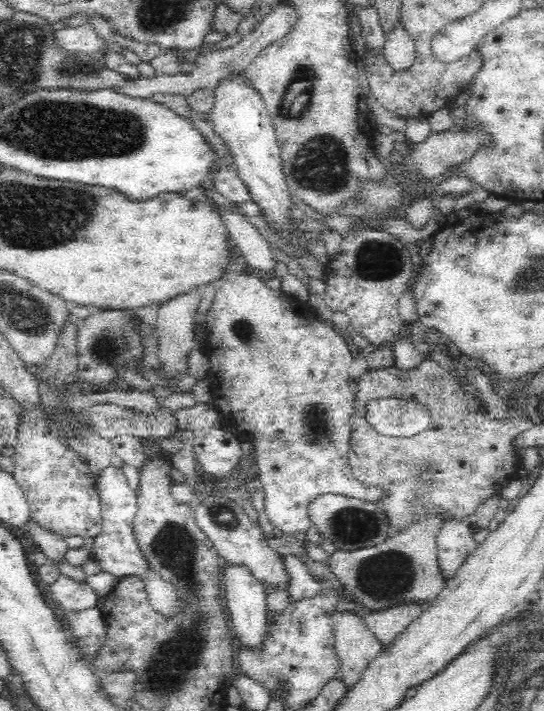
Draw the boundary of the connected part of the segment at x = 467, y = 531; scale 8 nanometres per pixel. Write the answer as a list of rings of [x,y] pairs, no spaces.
[[[451,518],[446,520],[437,534],[439,568],[448,579],[462,561],[476,550],[477,542],[471,533],[472,526],[466,519]]]

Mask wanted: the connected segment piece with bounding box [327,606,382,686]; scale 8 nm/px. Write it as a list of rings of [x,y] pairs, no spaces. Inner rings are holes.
[[[334,606],[328,613],[327,620],[334,637],[339,673],[350,686],[362,676],[367,661],[378,656],[382,643],[370,630],[363,616],[345,609],[336,610]]]

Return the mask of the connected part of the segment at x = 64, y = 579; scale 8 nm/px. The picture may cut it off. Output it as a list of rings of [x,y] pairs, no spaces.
[[[64,574],[47,587],[49,600],[68,609],[81,608],[86,611],[99,604],[100,597],[88,583],[74,580]]]

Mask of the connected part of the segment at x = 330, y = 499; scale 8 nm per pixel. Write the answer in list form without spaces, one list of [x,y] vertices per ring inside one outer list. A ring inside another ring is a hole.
[[[322,495],[309,504],[311,524],[325,537],[330,538],[336,549],[350,551],[359,548],[375,547],[385,543],[394,533],[392,520],[389,520],[388,508],[385,504],[369,503],[365,500],[342,495]]]

